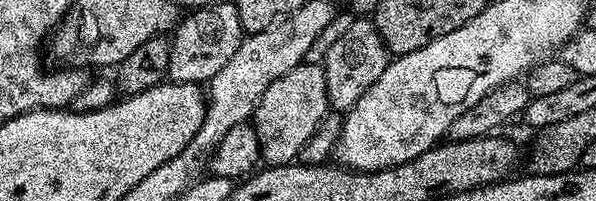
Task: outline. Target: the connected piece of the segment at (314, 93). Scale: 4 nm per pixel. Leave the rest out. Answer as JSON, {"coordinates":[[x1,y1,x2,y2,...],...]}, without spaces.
{"coordinates":[[303,61,300,63,300,65,292,68,286,76,282,76,281,78,276,80,274,82,274,84,272,84,270,86,270,88,268,88,266,90,266,92,264,92,262,94,262,100,260,101,259,106,256,107,256,112,254,115,254,125,256,127,256,131,258,132,258,140,260,141,261,159,263,159,263,161,265,163,267,163,268,166,290,166,290,165,293,165,293,163,295,163,297,161,297,159,299,159,296,157,298,157,299,154,303,152,304,145,306,145,307,142,310,141,311,138,315,136,316,129,318,129,319,126,323,124,324,117,326,117,327,114,330,114,330,103,328,101,328,88,326,86,326,72,324,71,324,67,323,67,323,65,321,65,321,63,318,63,318,62,305,62,305,61]]}

